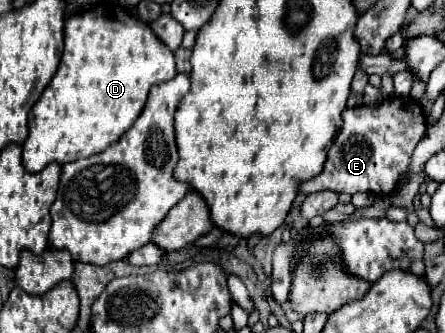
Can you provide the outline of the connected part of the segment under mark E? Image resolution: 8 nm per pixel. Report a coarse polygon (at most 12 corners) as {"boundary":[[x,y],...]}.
{"boundary":[[411,98],[343,112],[325,168],[299,186],[387,196],[425,134]]}

